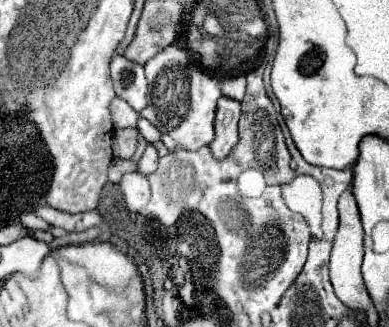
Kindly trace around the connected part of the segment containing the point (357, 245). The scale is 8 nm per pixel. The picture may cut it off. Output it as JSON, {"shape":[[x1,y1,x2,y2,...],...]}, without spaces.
{"shape":[[351,189,343,193,339,199,339,231,335,235,333,251,331,251,331,283,335,295,351,309,351,311,367,311,371,305,371,297,361,277,361,261,363,261,363,227,359,221,359,209,355,205,355,197]]}

